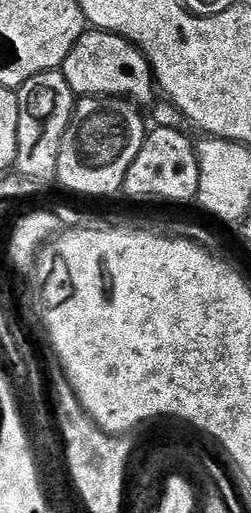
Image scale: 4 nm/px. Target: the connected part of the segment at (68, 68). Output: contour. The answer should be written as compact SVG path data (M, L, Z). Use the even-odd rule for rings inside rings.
M83 32L76 46L72 46L68 58L62 60L60 70L78 98L120 96L133 100L139 106L146 106L156 93L154 72L146 61L146 55L136 45L129 44L127 40L111 32Z

